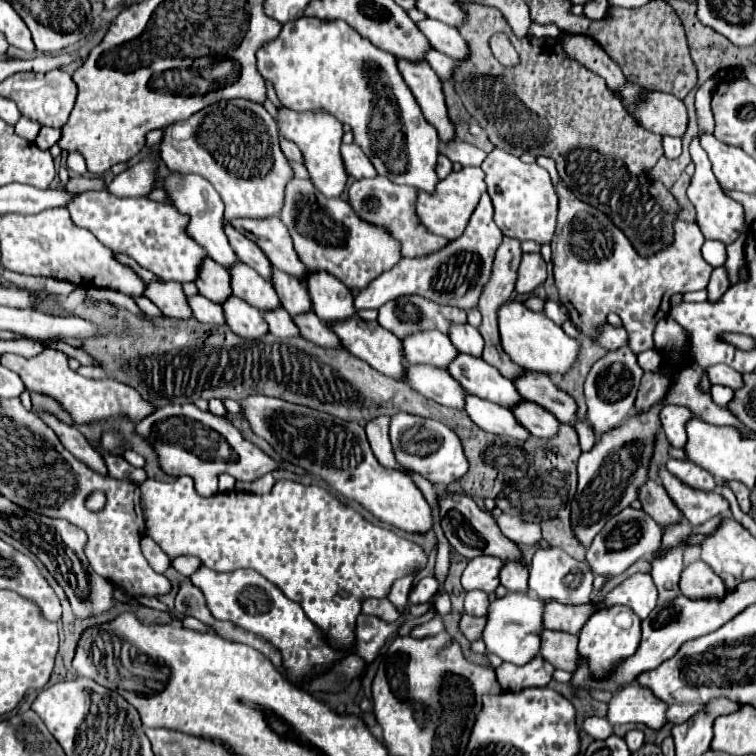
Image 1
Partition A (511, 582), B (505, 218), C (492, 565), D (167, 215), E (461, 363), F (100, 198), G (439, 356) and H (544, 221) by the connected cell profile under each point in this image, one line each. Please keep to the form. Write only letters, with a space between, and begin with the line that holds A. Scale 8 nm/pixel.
A
B H
C
D F
E
G

